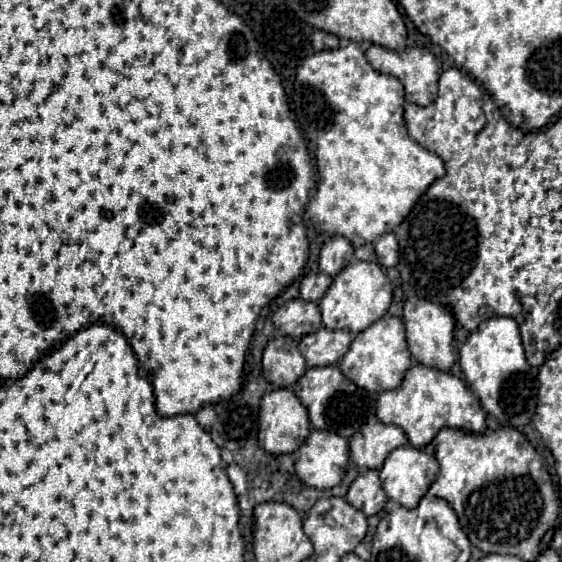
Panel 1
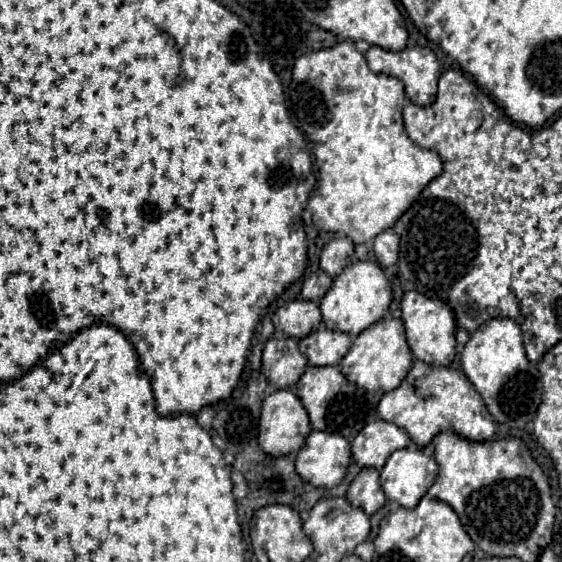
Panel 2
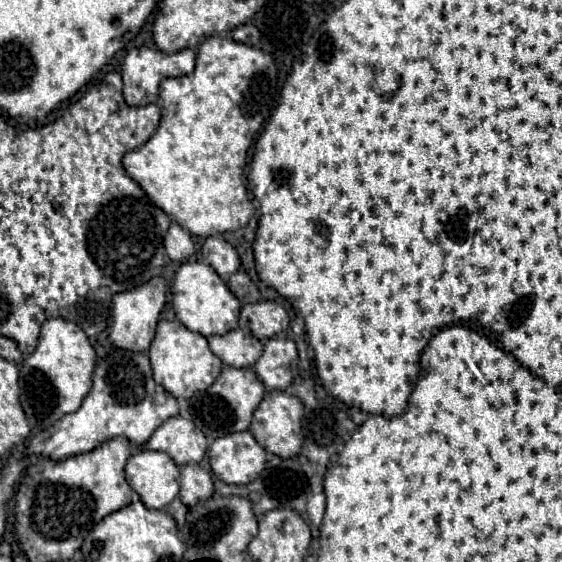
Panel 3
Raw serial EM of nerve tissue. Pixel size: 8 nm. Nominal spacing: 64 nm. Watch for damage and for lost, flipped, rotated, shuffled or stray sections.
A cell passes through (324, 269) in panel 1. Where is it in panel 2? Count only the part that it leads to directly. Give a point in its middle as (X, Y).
(337, 254)

